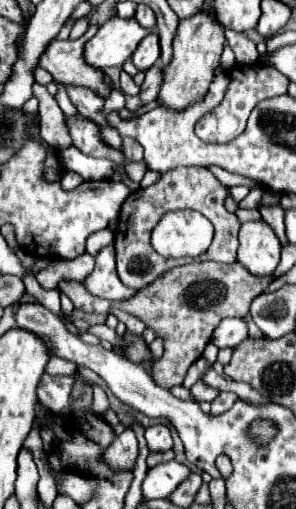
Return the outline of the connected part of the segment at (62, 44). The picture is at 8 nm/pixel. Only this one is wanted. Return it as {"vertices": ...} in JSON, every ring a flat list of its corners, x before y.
{"vertices":[[90,25,87,32,78,41,58,41,54,39,46,53,40,59,40,67,52,73,54,81,60,83,72,83,72,85,84,85,100,93,102,97,110,95,110,89,102,81,102,73,86,65,83,58,85,43,98,31,99,25]]}

